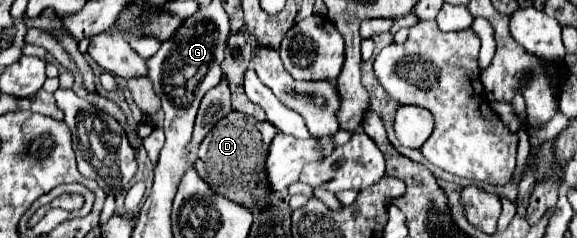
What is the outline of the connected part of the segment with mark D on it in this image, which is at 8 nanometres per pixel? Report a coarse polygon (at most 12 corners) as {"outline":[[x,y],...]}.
{"outline":[[230,111],[200,143],[196,173],[250,213],[278,129]]}

